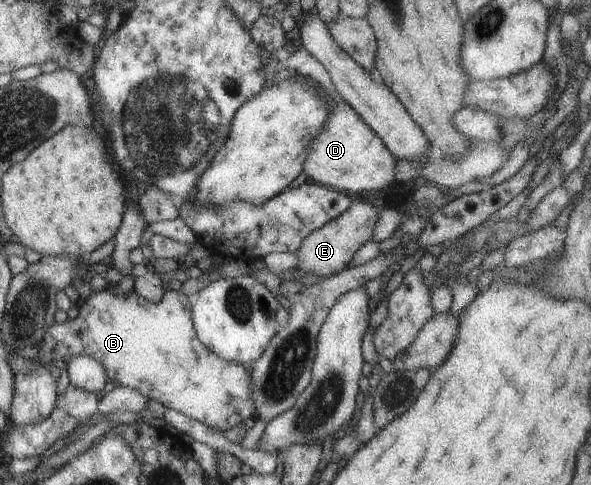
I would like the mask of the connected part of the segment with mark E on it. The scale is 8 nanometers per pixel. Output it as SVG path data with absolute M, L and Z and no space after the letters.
M358 199L352 200L352 204L340 216L315 230L302 242L302 246L296 249L298 256L298 268L302 272L312 272L318 276L333 275L349 266L352 257L368 240L372 239L372 232L381 212L374 205Z

